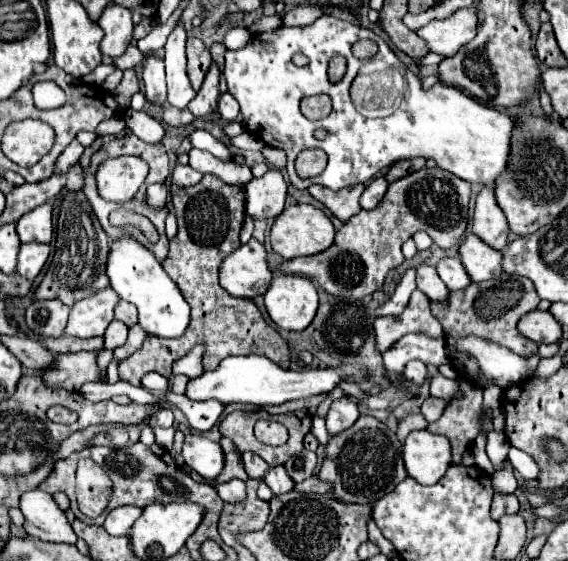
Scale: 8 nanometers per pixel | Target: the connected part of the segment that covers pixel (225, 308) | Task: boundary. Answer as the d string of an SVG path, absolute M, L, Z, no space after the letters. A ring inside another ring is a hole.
M203 176L203 180L191 188L171 186L173 212L177 216L177 234L171 238L171 250L163 262L165 272L175 280L187 304L191 306L191 322L181 334L181 338L165 340L147 334L143 346L131 354L131 358L119 362L119 378L139 386L139 378L147 370L159 372L161 376L171 376L173 360L185 356L195 344L205 344L203 368L215 370L219 362L227 356L237 354L263 354L271 358L281 368L289 368L291 356L287 342L263 320L263 314L253 304L253 300L229 296L217 282L217 268L225 256L241 246L239 232L245 218L245 190L243 186L231 186L215 176Z

